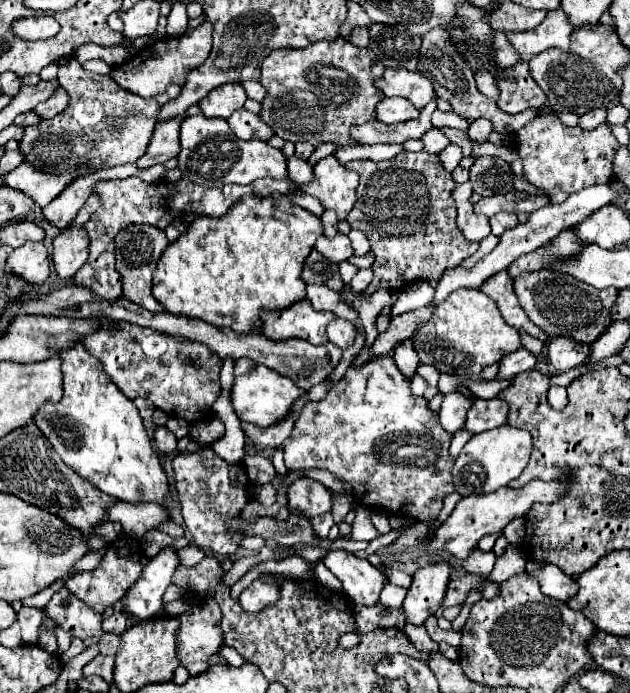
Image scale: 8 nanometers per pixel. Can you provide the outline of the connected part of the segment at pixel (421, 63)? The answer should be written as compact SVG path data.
M438 26L434 30L430 30L424 38L422 38L422 48L420 48L420 60L418 60L418 70L428 78L432 78L432 84L434 84L434 90L436 90L436 96L438 98L444 98L450 102L452 106L452 112L466 118L466 120L478 120L478 118L486 118L492 122L494 126L494 132L514 132L514 130L520 130L526 122L530 122L538 110L526 110L526 112L520 112L520 114L508 114L508 112L502 112L498 106L496 106L496 100L484 96L478 86L476 86L476 80L474 80L474 72L470 70L468 62L464 62L464 58L458 56L456 52L456 46L450 38L450 28L448 26Z

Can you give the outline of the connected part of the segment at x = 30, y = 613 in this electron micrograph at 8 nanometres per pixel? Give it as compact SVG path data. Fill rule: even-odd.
M24 606L18 612L18 622L20 622L20 632L22 632L22 640L26 644L36 644L38 642L38 628L44 620L44 612L40 608L32 608L32 606Z

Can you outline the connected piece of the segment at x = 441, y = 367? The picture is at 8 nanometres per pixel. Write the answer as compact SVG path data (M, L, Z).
M470 288L454 290L446 302L434 306L430 320L420 324L410 340L422 364L432 364L442 374L464 378L476 378L482 368L520 348L518 330L504 322L496 302L482 290Z

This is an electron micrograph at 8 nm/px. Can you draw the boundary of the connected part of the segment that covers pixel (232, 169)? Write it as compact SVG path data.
M204 114L188 116L182 122L178 170L182 172L182 178L198 186L218 188L224 184L250 184L258 178L290 180L286 156L280 148L274 148L268 142L242 142L226 128L226 120L206 118Z

